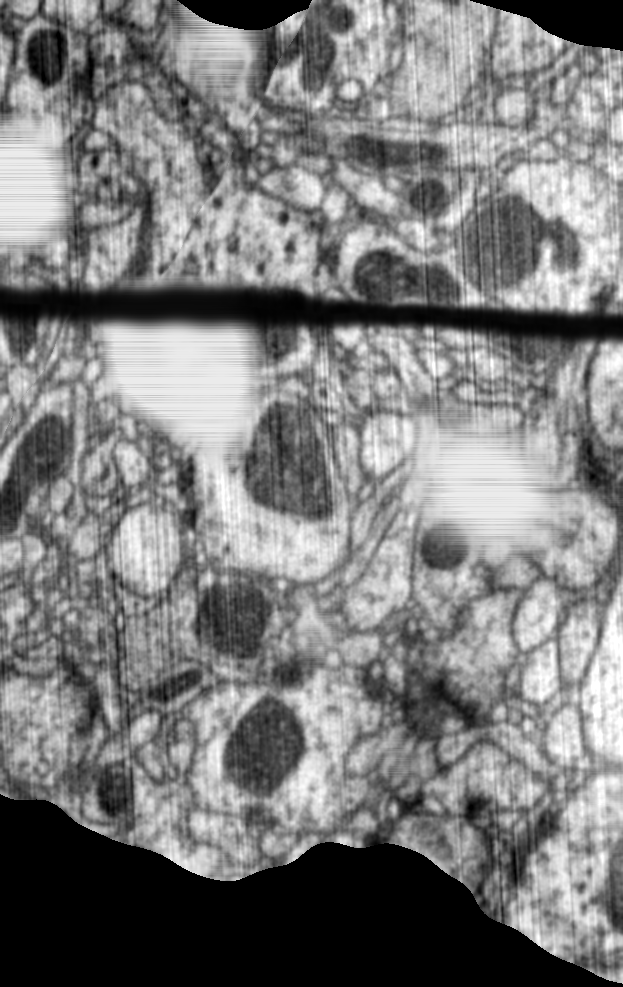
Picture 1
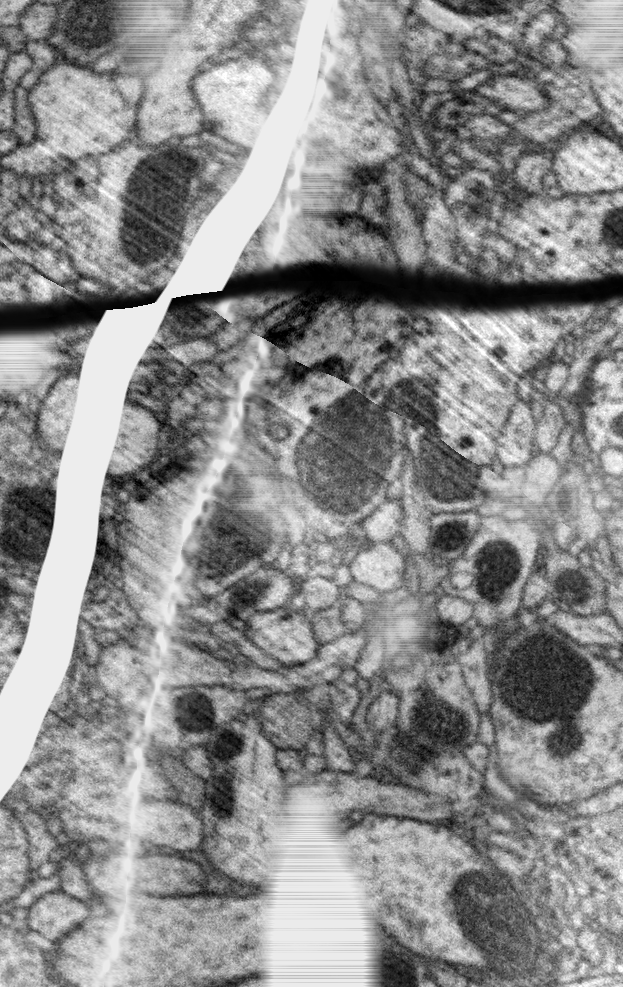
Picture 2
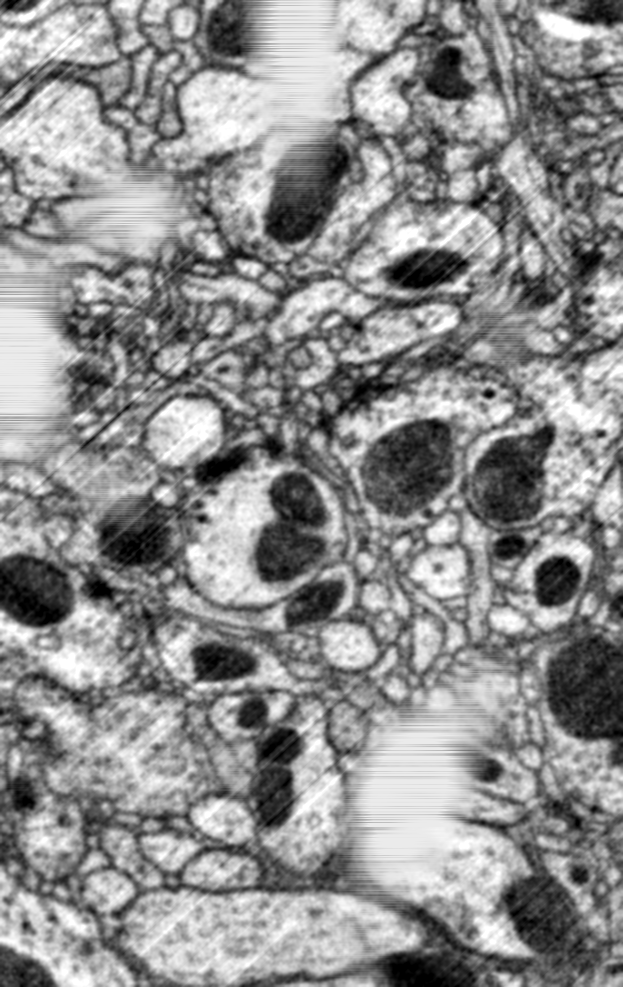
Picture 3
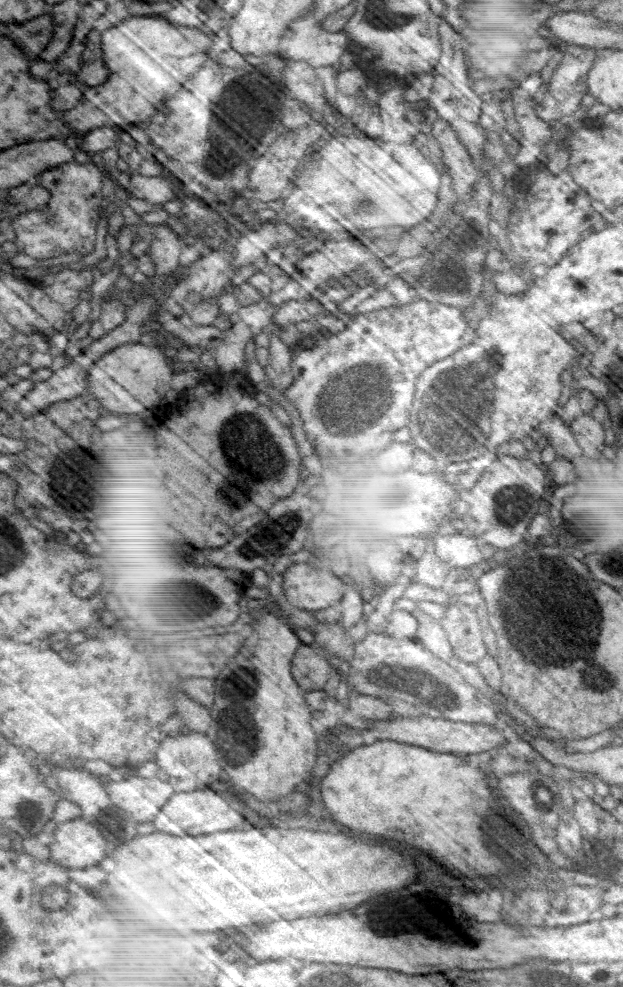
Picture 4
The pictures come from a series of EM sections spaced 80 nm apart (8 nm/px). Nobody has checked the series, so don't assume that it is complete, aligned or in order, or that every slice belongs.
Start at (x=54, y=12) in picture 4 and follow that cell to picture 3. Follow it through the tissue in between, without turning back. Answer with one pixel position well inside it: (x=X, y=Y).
(x=142, y=63)

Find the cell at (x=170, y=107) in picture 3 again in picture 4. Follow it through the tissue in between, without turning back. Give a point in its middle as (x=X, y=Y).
(x=93, y=73)

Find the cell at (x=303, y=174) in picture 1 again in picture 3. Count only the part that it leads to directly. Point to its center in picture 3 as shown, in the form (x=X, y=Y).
(x=608, y=506)

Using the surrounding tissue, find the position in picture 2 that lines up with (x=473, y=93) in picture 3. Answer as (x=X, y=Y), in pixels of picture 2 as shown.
(x=357, y=97)

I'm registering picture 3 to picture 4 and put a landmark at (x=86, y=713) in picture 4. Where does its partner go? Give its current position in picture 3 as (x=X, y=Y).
(x=124, y=766)

